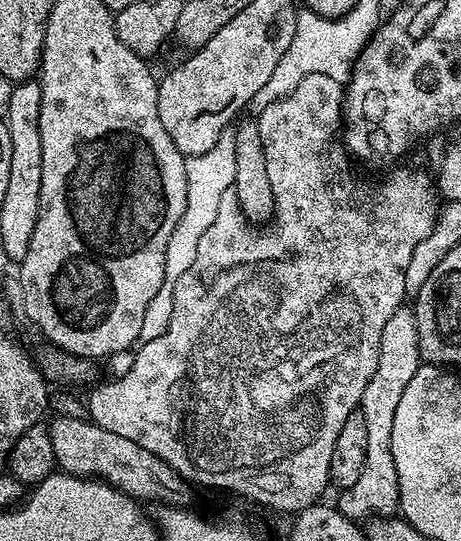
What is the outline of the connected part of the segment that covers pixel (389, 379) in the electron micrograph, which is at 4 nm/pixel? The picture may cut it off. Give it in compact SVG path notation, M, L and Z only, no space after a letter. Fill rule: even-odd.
M402 306L393 314L393 318L389 318L389 322L385 322L385 330L381 330L377 370L373 370L373 378L369 378L365 394L359 400L358 411L365 414L365 427L369 437L365 449L365 466L361 469L357 482L338 493L337 501L338 509L351 521L366 522L372 518L396 515L399 483L397 466L393 462L393 417L397 414L401 394L405 386L409 386L413 374L417 374L420 363L415 314L410 307Z

